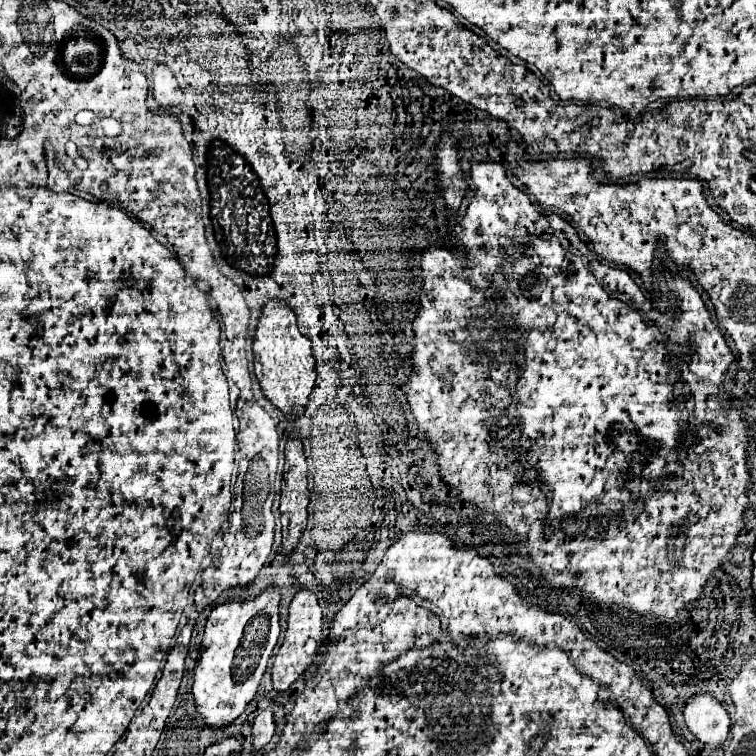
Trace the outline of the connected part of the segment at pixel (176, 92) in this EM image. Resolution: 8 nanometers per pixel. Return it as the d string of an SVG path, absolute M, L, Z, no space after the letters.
M156 65L154 69L152 95L160 107L174 107L184 101L184 93L180 91L174 75L166 69L166 65Z

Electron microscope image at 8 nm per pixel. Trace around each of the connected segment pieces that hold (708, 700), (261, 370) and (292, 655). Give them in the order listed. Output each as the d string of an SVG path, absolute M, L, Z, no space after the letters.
M698 695L696 699L688 701L684 707L684 719L692 735L710 749L720 749L728 739L728 711L710 695Z
M268 301L262 309L260 323L254 337L254 367L264 397L284 415L302 415L316 379L316 361L310 339L306 339L296 325L296 315L282 301Z
M300 589L288 607L286 637L284 637L284 643L280 645L274 665L272 665L272 687L278 693L286 691L306 671L306 667L312 663L320 643L322 643L322 611L320 611L318 599L308 589Z

